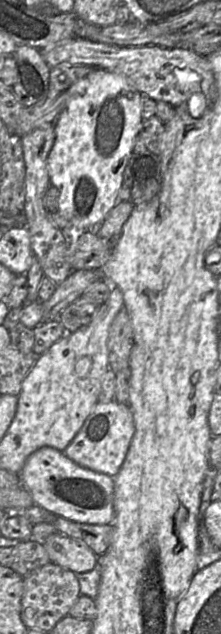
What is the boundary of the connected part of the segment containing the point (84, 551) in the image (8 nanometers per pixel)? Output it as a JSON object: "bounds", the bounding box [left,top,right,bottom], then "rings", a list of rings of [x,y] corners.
{"bounds":[43,533,98,573],"rings":[[[54,533],[43,544],[50,562],[74,573],[89,572],[98,565],[98,556],[81,540]]]}

